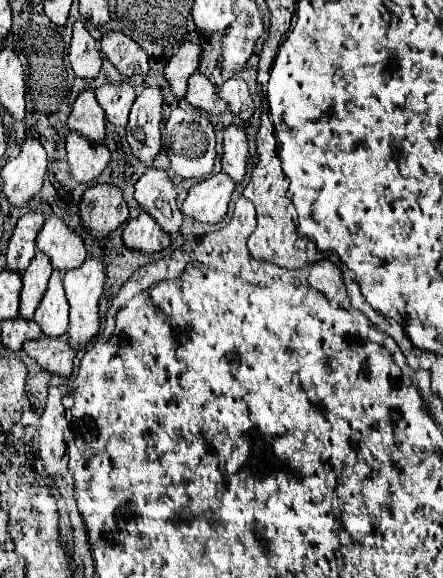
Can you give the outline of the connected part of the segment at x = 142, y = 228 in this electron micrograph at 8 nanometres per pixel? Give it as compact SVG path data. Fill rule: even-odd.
M140 213L136 221L132 219L122 233L124 247L142 251L142 253L158 253L170 245L170 235L164 233L158 223L146 213Z

